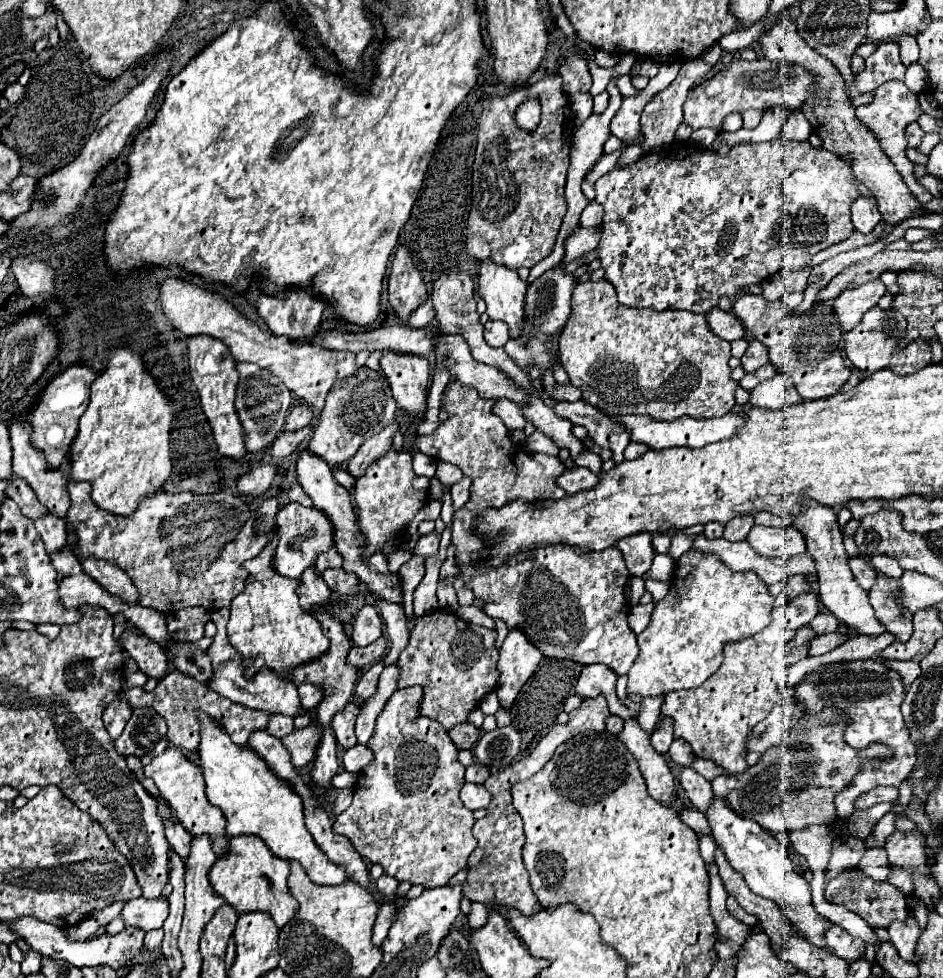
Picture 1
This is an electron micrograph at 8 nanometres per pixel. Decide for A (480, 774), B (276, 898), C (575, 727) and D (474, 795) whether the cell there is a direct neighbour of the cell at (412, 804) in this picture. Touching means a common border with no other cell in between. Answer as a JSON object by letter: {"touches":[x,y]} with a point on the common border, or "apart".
{"A":{"touches":[463,775]},"B":"apart","C":{"touches":[476,845]},"D":{"touches":[462,801]}}

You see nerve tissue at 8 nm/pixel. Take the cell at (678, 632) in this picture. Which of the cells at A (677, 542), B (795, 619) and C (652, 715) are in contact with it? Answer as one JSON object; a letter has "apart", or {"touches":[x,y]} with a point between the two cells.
{"A":{"touches":[682,554]},"B":{"touches":[723,658]},"C":{"touches":[653,696]}}

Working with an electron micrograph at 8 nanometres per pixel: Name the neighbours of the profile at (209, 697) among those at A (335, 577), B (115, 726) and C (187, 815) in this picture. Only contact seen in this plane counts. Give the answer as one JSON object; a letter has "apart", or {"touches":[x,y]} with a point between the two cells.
{"A":"apart","B":{"touches":[127,700]},"C":{"touches":[178,747]}}

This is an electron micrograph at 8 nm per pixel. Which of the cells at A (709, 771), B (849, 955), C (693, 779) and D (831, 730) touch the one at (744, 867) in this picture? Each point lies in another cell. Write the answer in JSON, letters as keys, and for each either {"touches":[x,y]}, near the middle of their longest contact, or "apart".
{"A":"apart","B":{"touches":[823,935]},"C":{"touches":[710,803]},"D":{"touches":[743,816]}}

